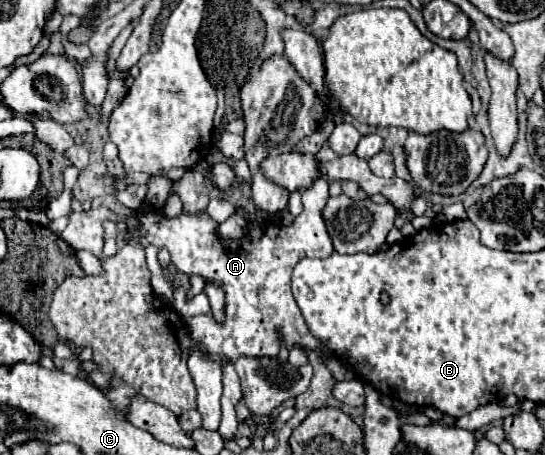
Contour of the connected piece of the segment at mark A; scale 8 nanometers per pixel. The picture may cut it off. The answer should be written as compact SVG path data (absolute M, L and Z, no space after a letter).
M319 177L315 185L303 195L303 213L295 217L291 225L271 223L263 227L261 237L251 239L247 233L239 239L229 239L219 233L219 223L213 221L205 211L193 215L183 211L177 217L165 217L161 209L151 209L147 213L131 213L123 217L113 209L99 205L87 211L73 211L69 215L69 225L61 233L75 251L89 251L102 258L105 245L103 221L123 221L127 225L127 241L139 243L143 247L155 245L165 247L171 253L173 265L187 277L203 277L205 281L221 287L225 291L225 321L217 323L213 315L195 315L183 319L187 333L197 347L191 349L187 367L195 381L199 401L197 409L203 413L203 427L217 429L221 421L221 369L223 361L235 363L239 357L277 357L281 349L281 339L285 339L287 349L299 345L303 351L319 353L323 343L309 331L303 315L291 295L291 271L303 257L329 257L335 249L325 227L323 207L327 205L329 191L327 181Z

